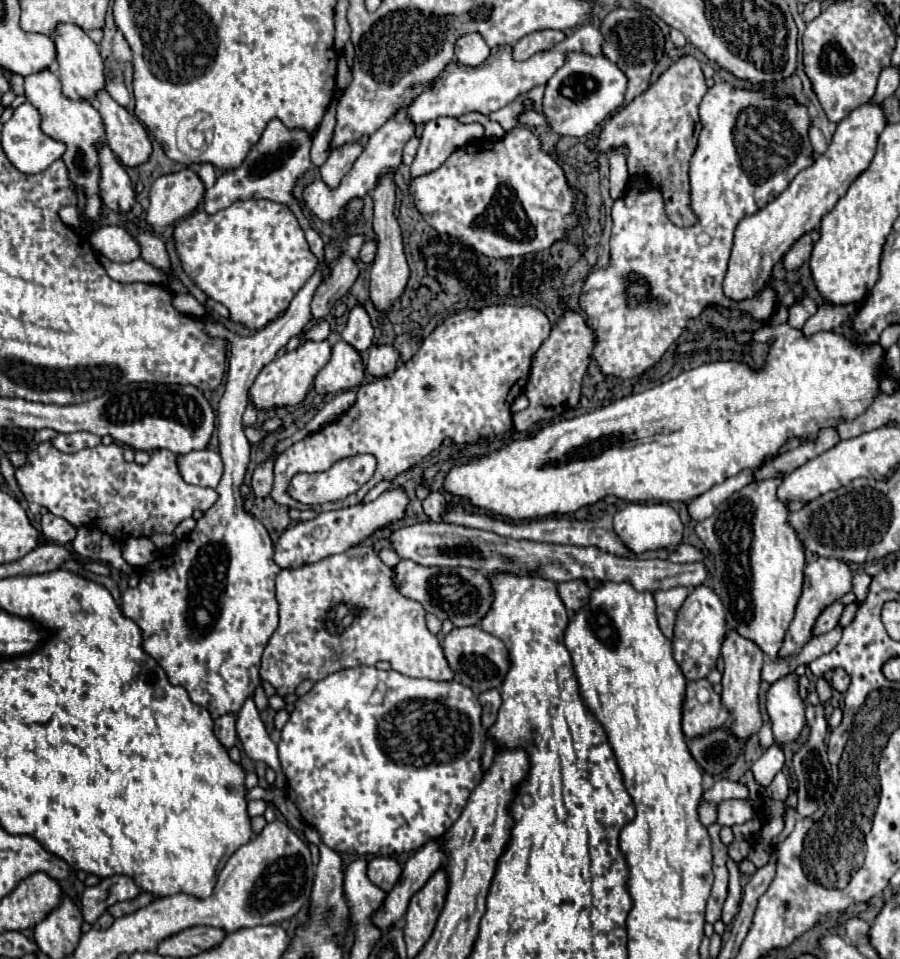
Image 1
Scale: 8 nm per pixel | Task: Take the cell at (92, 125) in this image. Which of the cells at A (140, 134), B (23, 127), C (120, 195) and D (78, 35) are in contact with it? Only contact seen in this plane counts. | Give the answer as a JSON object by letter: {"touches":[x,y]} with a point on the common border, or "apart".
{"A":{"touches":[102,121]},"B":{"touches":[45,132]},"C":{"touches":[99,170]},"D":{"touches":[64,93]}}

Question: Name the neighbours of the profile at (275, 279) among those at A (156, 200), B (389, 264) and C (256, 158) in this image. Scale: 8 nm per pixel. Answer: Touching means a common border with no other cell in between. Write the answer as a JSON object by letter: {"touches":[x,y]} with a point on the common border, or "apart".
{"A":{"touches":[183,217]},"B":"apart","C":{"touches":[276,202]}}

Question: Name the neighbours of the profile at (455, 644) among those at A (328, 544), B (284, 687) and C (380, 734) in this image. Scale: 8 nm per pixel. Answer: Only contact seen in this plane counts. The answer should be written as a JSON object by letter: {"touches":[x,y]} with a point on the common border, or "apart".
{"A":"apart","B":{"touches":[446,658]},"C":{"touches":[466,686]}}

